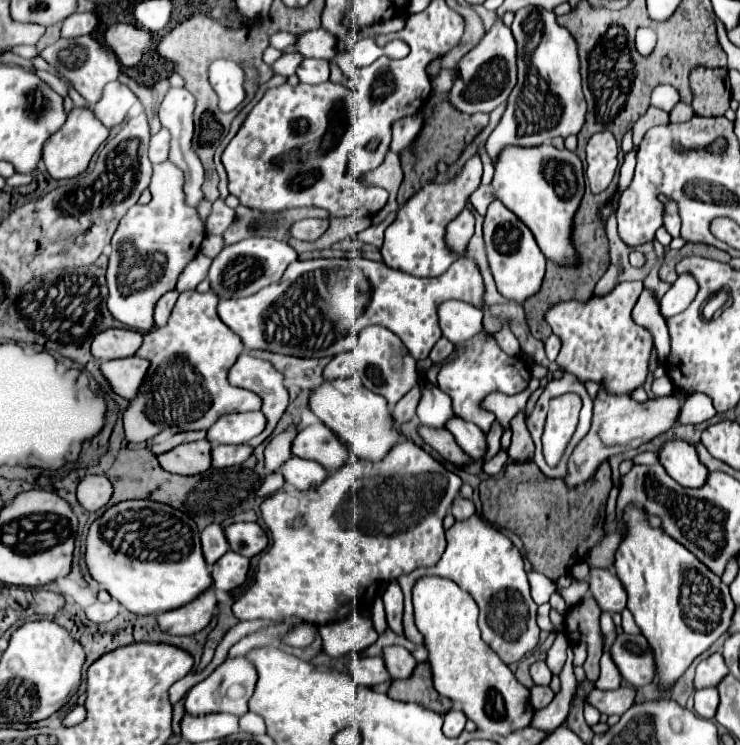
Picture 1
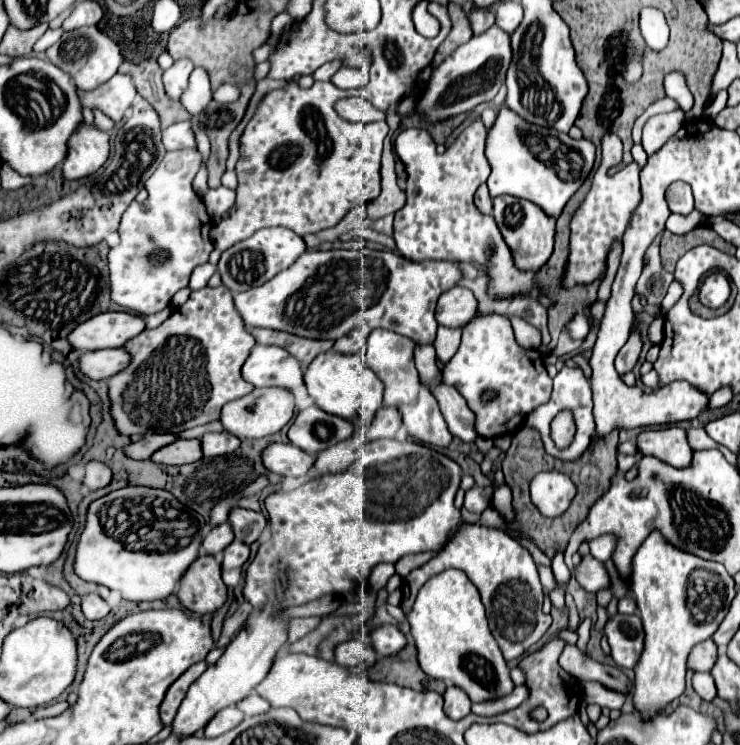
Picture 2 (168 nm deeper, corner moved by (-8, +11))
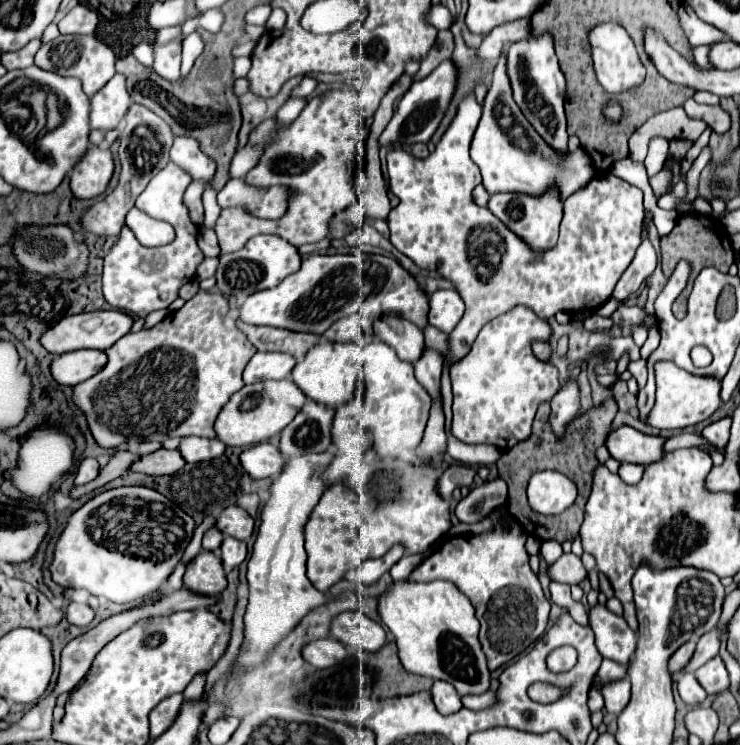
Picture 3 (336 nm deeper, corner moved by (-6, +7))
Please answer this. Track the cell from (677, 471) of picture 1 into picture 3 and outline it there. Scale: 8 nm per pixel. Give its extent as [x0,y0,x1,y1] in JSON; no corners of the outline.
[606,426,664,464]

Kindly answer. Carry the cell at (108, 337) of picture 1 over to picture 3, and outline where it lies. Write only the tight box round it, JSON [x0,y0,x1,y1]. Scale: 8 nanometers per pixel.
[40,310,132,354]

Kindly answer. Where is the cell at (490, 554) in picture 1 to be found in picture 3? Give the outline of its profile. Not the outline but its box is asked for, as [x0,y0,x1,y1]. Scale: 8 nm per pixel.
[410,522,550,672]

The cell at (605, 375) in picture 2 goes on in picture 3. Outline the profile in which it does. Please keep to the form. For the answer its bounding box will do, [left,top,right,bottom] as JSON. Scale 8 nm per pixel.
[648,361,720,430]

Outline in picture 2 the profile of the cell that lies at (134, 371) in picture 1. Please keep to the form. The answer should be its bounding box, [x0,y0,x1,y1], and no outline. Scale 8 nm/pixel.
[80,348,130,380]

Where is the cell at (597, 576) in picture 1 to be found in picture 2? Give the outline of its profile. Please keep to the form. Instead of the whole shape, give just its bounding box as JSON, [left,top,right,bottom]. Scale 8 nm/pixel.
[574,554,610,594]

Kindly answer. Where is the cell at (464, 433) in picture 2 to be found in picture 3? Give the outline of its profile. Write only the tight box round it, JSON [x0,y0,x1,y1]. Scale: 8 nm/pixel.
[414,348,444,398]

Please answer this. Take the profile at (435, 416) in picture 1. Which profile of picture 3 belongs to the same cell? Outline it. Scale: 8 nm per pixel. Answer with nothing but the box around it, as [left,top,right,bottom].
[374,314,424,362]

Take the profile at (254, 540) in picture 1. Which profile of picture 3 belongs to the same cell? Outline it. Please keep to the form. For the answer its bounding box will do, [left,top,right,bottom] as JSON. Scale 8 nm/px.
[216,506,254,540]

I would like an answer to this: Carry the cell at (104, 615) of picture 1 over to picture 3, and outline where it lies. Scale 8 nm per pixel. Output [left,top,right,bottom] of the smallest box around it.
[66,602,94,626]

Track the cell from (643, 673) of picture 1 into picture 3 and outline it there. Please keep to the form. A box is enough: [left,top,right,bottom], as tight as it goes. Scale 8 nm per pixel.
[588,604,636,664]

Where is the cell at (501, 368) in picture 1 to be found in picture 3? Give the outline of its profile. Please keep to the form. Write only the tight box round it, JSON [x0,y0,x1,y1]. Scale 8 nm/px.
[450,306,560,450]

